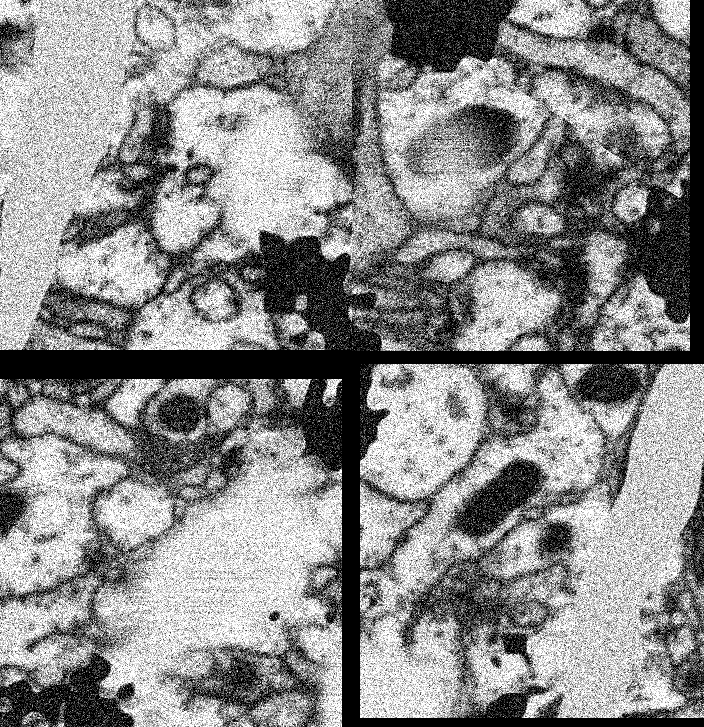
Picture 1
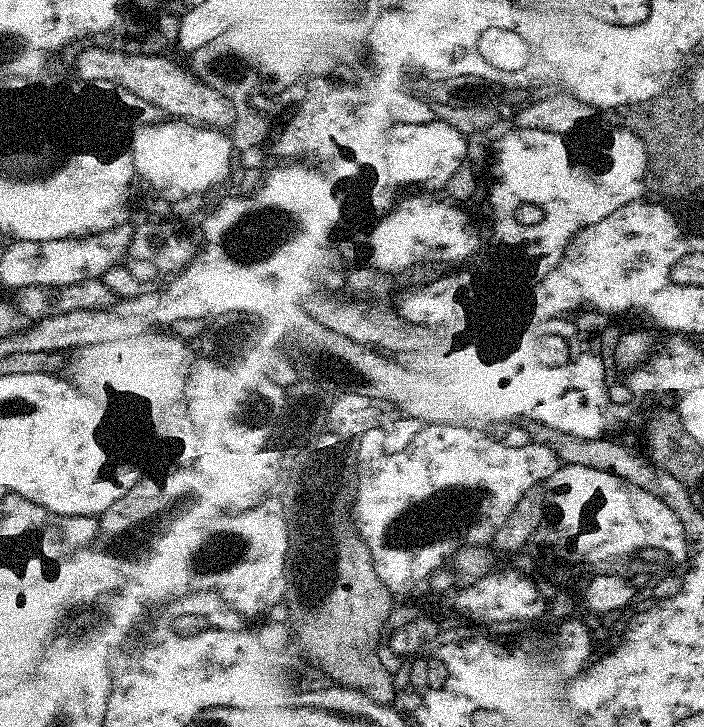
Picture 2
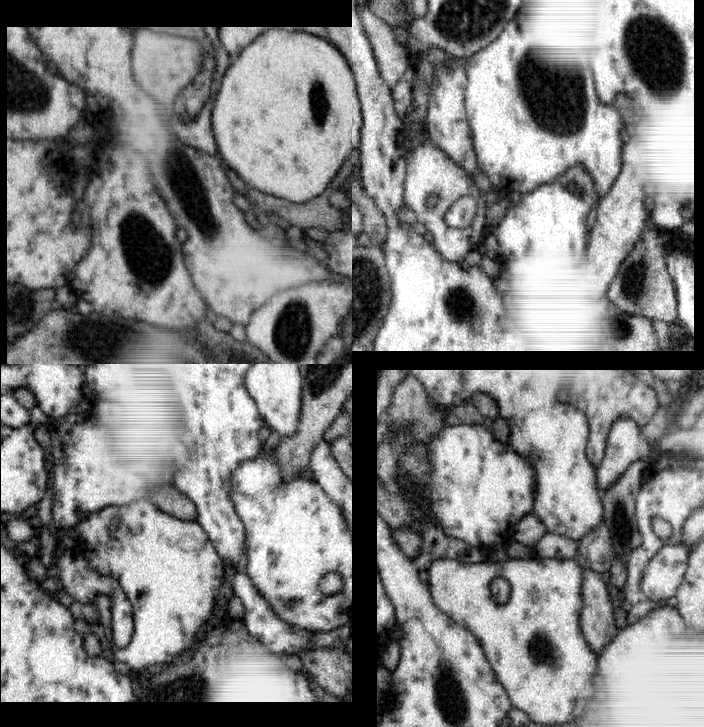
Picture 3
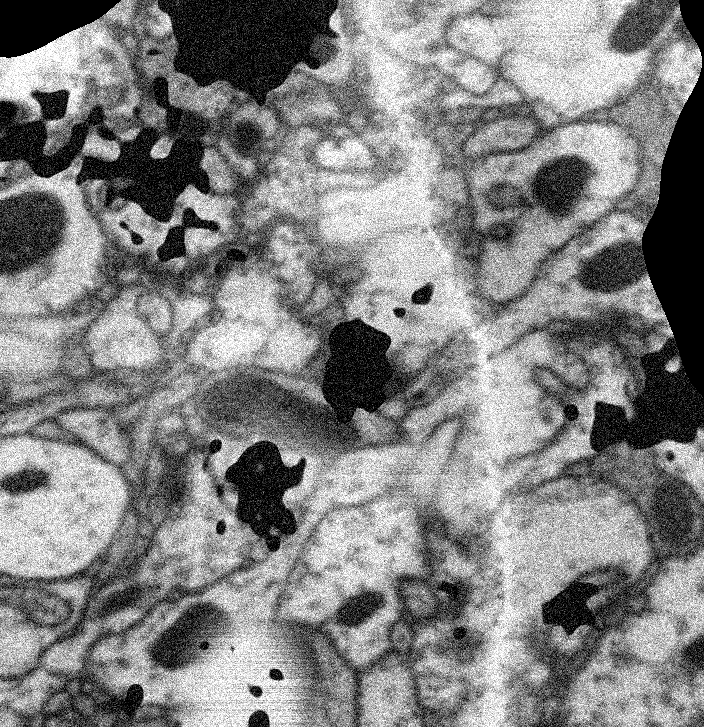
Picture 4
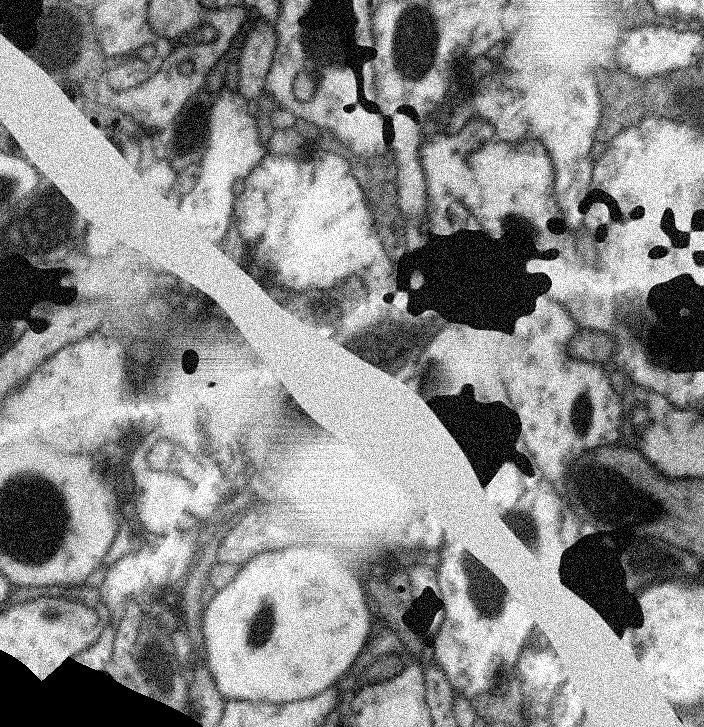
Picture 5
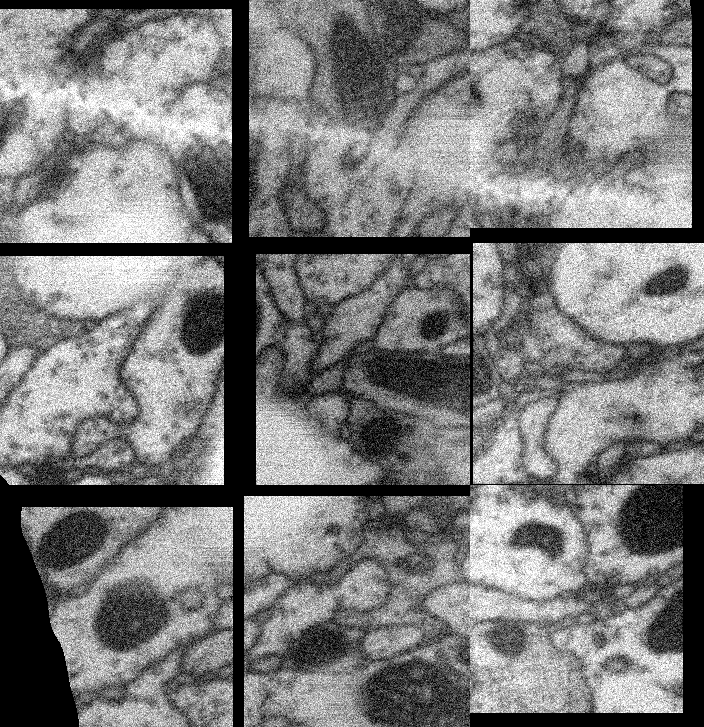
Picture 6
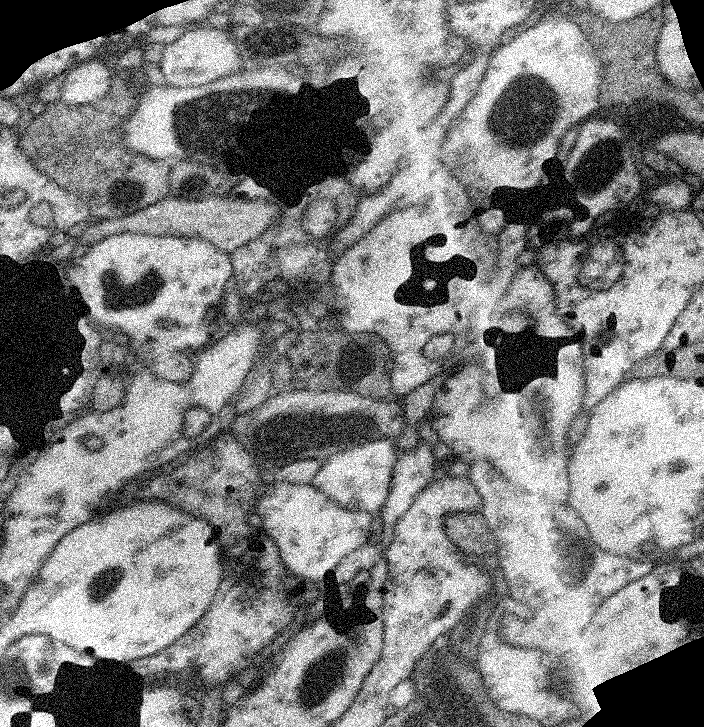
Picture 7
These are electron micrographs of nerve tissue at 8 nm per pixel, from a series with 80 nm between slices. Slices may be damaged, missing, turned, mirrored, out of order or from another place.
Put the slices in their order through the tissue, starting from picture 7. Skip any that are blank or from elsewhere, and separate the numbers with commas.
7, 6, 5, 4, 3, 2, 1

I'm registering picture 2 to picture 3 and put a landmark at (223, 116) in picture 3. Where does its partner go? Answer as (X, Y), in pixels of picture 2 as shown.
(73, 498)

